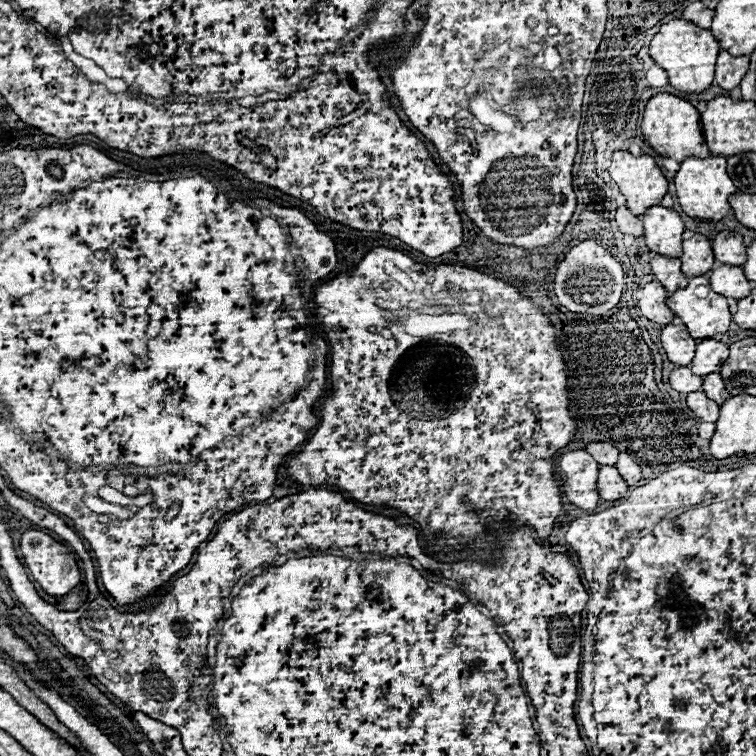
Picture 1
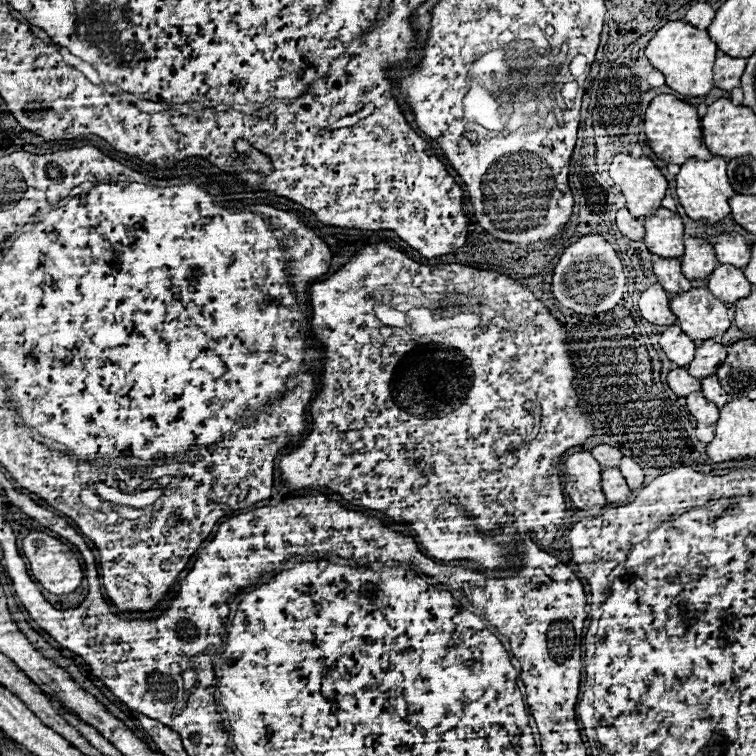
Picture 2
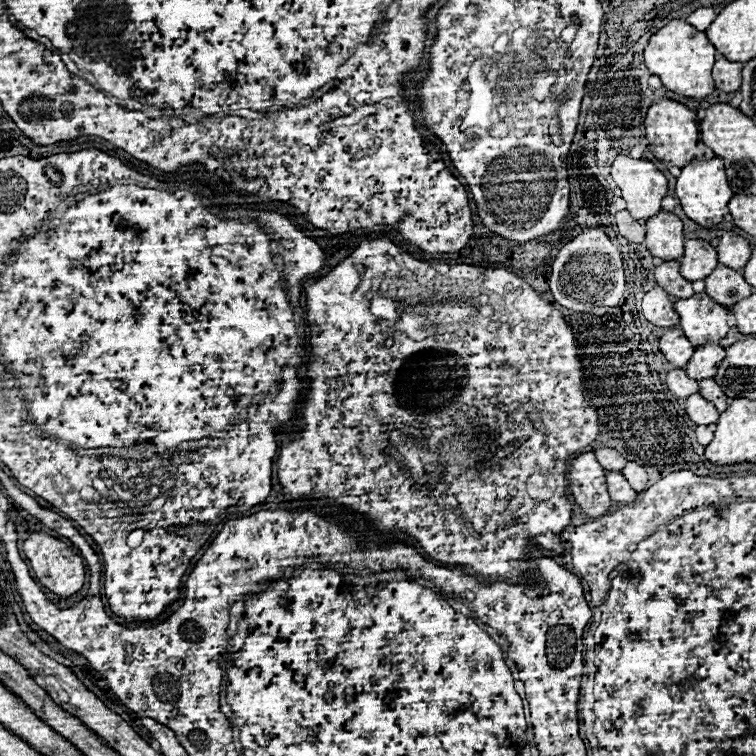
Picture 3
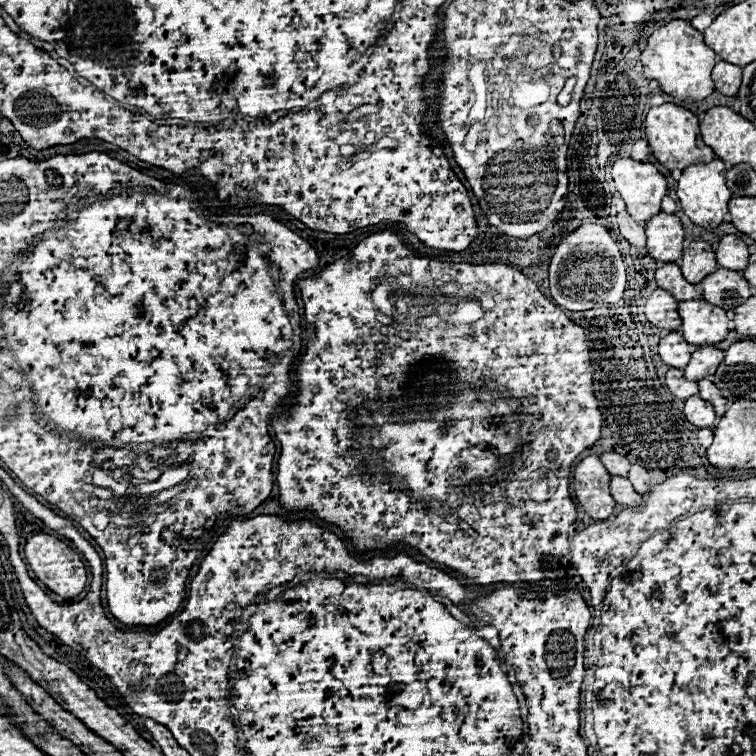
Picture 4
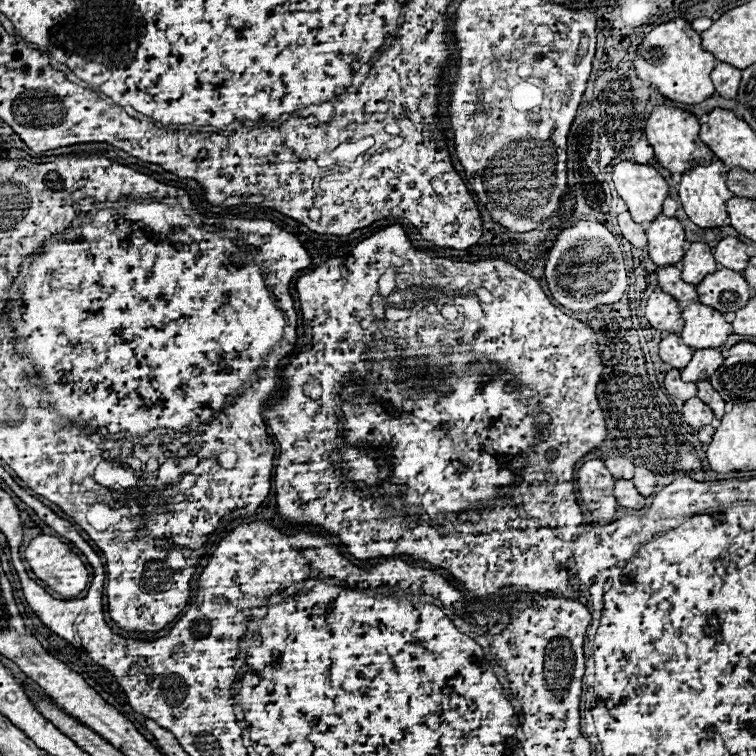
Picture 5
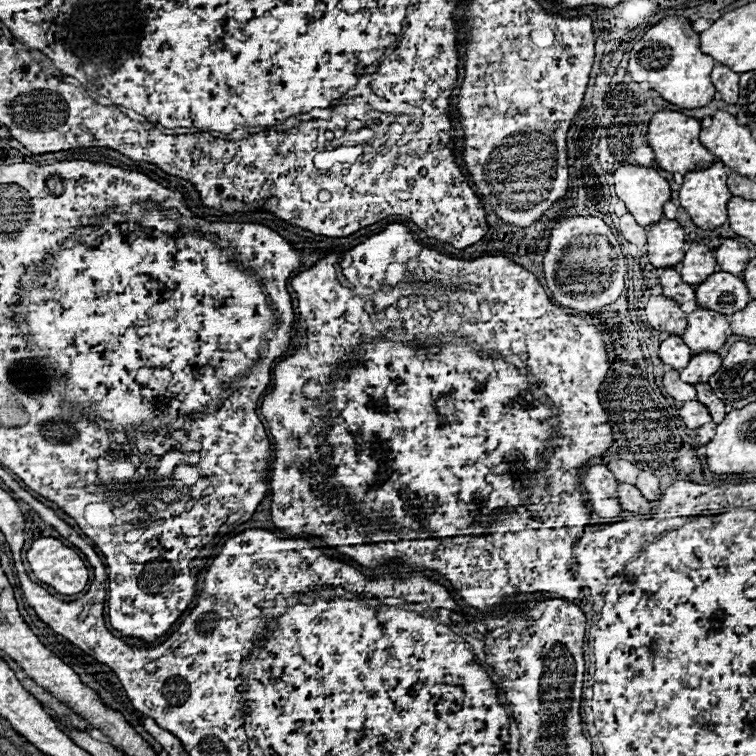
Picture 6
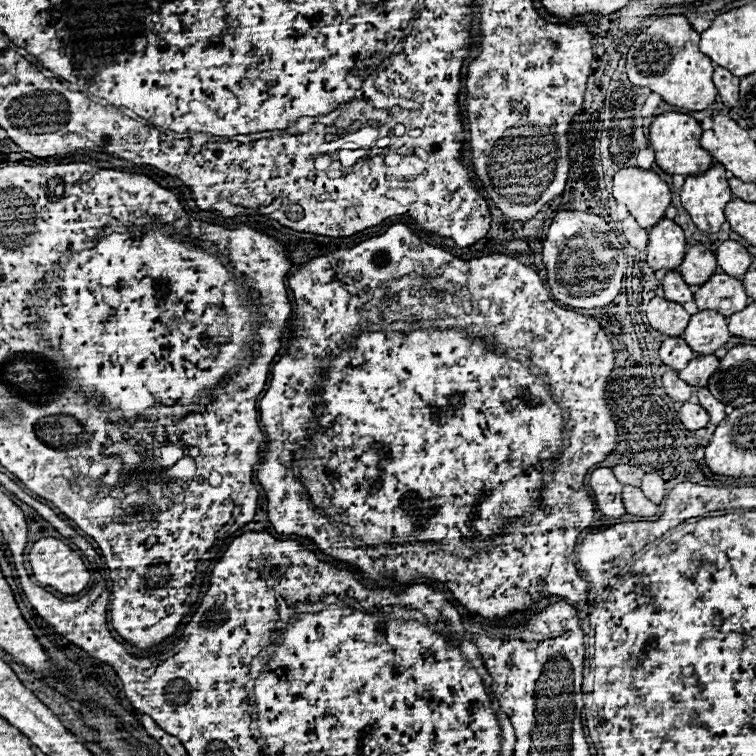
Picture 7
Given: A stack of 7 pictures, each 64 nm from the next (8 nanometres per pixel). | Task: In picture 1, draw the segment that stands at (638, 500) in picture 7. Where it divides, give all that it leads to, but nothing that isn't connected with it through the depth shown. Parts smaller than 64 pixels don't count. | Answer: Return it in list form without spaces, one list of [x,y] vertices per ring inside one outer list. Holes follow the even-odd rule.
[[[600,466],[598,470],[598,482],[596,482],[598,496],[602,500],[620,500],[628,492],[628,484],[622,480],[618,470],[614,466]]]

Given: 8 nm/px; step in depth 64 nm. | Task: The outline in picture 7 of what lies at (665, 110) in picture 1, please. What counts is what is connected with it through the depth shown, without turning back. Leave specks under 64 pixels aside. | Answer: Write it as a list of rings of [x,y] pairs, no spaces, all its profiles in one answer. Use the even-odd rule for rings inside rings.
[[[664,112],[656,116],[650,126],[650,146],[656,150],[656,164],[668,174],[694,176],[694,174],[706,172],[712,166],[712,156],[706,150],[702,150],[698,142],[700,134],[702,134],[700,122],[696,122],[688,114]]]

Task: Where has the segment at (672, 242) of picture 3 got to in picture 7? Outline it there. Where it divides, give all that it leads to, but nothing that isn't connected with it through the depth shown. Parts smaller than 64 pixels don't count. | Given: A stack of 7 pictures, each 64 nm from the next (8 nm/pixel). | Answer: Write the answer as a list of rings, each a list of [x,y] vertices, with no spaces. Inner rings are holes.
[[[662,218],[648,232],[648,264],[654,270],[674,270],[682,264],[686,254],[686,240],[682,228],[668,218]]]

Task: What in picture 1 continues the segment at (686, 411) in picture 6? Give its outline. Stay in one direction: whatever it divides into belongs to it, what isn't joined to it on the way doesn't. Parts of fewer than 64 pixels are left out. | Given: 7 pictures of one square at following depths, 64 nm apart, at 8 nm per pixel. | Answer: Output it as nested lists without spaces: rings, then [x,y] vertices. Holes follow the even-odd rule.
[[[702,390],[688,394],[686,404],[700,420],[704,420],[704,422],[716,422],[718,420],[718,408],[720,406],[714,400],[710,400]]]

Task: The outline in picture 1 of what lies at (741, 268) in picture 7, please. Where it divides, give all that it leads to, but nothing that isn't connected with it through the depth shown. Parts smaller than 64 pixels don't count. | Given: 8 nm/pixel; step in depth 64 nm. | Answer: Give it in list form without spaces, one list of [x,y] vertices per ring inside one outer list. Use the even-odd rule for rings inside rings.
[[[720,232],[714,242],[714,256],[722,264],[730,266],[742,266],[746,262],[746,246],[742,242],[742,234],[738,232]]]

